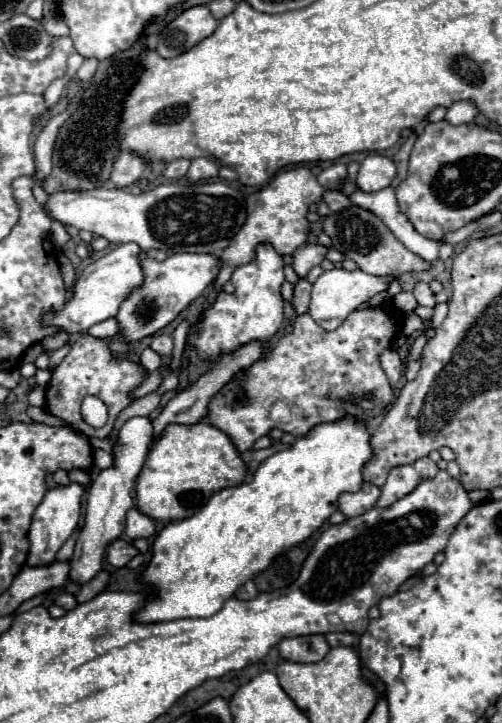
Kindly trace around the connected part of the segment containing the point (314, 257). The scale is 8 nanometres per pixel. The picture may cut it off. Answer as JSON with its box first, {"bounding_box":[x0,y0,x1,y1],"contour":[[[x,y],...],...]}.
{"bounding_box":[292,244,326,276],"contour":[[[304,244],[292,254],[292,268],[298,276],[306,276],[312,266],[318,266],[324,260],[326,248],[318,244]]]}

